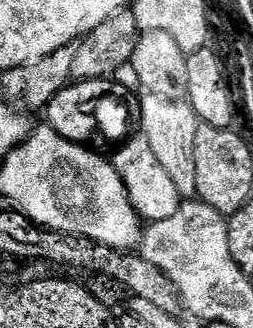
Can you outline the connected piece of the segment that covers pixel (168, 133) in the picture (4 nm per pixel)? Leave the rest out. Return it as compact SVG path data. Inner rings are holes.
M145 96L140 99L141 117L139 125L143 129L143 137L151 144L151 152L159 159L159 164L171 176L175 188L182 199L193 200L197 198L197 185L195 184L195 136L199 119L197 113L189 107L188 101L172 102L166 98Z

